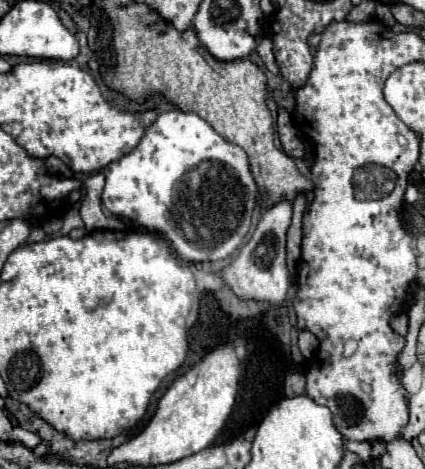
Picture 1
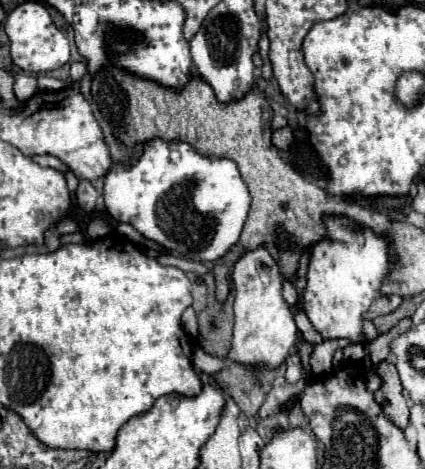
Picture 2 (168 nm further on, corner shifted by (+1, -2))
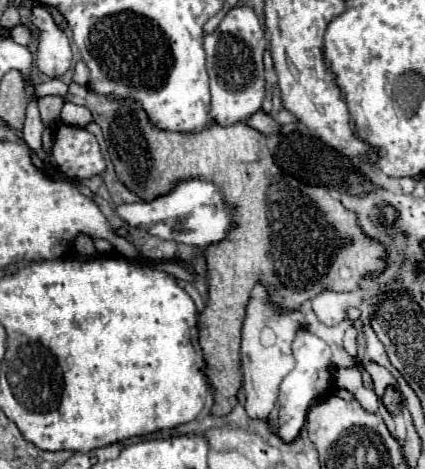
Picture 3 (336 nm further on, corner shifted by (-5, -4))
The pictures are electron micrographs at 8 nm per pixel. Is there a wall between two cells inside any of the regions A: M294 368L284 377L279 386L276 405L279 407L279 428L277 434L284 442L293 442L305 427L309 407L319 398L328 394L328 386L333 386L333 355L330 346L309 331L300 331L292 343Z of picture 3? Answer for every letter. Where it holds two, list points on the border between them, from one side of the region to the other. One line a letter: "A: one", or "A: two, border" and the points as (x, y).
A: one

